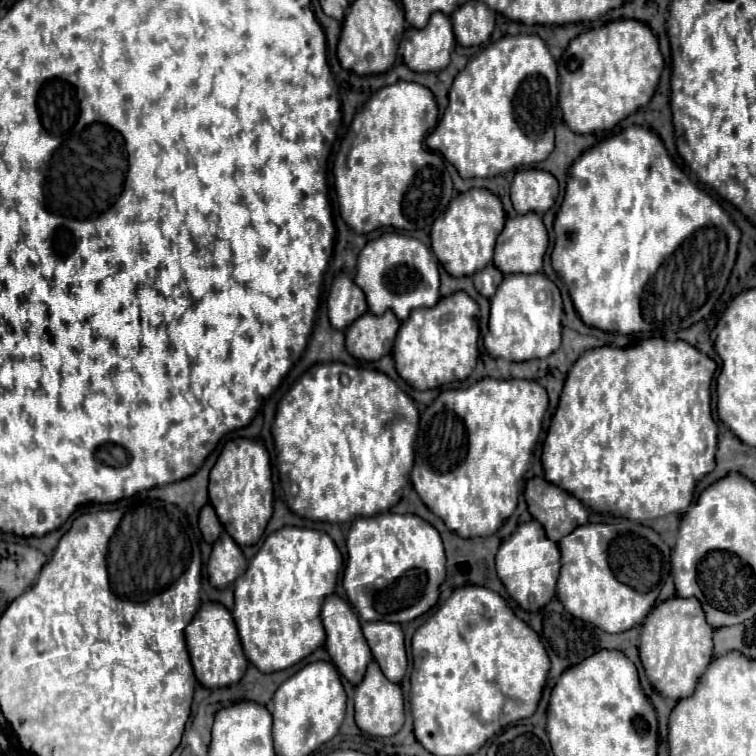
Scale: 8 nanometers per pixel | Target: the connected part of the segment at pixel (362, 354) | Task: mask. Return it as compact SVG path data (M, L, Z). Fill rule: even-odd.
M367 311L345 329L347 351L357 359L377 361L393 351L393 339L399 325L401 321L393 311L385 311L383 315Z

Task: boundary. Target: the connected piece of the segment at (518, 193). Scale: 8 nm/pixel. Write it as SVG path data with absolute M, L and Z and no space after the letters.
M521 169L511 183L511 201L517 213L545 213L559 195L557 179L543 169Z

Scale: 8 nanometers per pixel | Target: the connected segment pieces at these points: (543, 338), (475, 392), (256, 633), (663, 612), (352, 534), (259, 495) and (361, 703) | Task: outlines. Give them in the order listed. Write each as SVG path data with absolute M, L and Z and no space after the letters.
M513 273L503 279L501 287L491 299L489 333L483 345L491 357L503 357L509 361L527 361L535 357L547 357L561 345L561 317L563 301L557 285L543 273Z
M483 377L467 389L443 391L421 415L411 481L429 507L459 537L495 533L515 511L519 483L541 433L547 391L531 379Z
M281 527L265 539L259 553L249 561L245 575L235 581L233 609L233 619L237 623L245 655L259 671L273 673L287 669L325 643L325 629L321 627L319 611L323 599L335 591L341 565L343 557L339 549L335 547L333 539L323 531L305 527Z
M671 597L645 617L641 625L639 656L651 685L669 699L689 697L713 659L713 627L705 623L699 599Z
M381 513L369 519L357 519L347 535L347 567L343 587L353 609L363 621L405 623L427 613L439 599L439 585L445 581L445 551L439 531L417 515Z
M231 439L209 477L209 503L217 511L225 531L233 535L237 545L253 545L261 539L269 519L273 505L273 483L271 483L271 465L267 449L253 439Z
M375 661L369 663L365 679L355 689L355 723L361 731L367 731L371 735L379 737L391 737L395 735L405 721L403 713L403 691L397 683L389 683Z

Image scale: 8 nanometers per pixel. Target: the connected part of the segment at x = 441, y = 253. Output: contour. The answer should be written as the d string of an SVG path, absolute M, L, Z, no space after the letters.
M469 189L459 193L447 207L441 219L435 219L431 227L431 249L453 277L473 275L493 259L495 239L505 223L505 211L497 195L489 189Z

